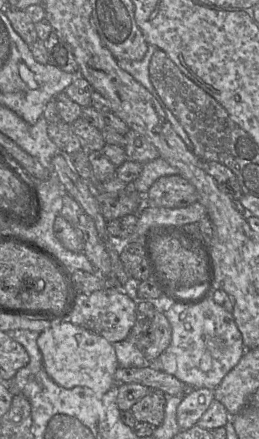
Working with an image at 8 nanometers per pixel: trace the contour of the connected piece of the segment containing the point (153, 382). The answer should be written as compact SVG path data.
M149 367L142 368L120 368L114 374L115 383L138 383L160 390L166 396L185 396L191 390L183 382L163 371L154 370Z

